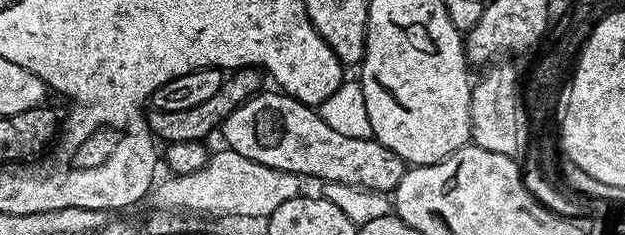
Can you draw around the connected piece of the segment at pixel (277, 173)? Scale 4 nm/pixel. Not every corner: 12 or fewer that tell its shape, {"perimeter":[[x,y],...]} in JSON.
{"perimeter":[[224,147],[152,189],[156,211],[269,218],[300,179]]}

